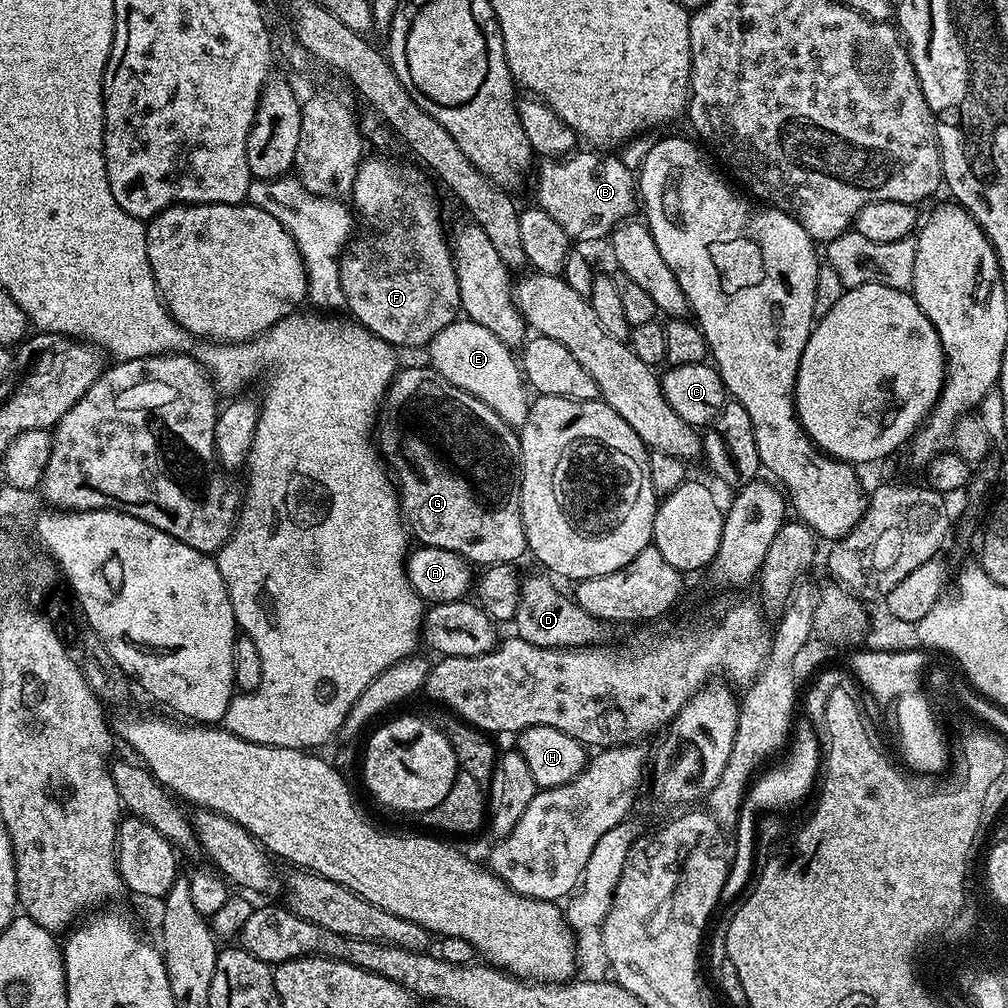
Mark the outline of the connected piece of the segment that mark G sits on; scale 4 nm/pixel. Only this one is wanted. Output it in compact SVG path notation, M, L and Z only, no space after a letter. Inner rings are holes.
M431 366L401 367L380 402L374 440L396 485L400 515L423 547L450 550L473 566L515 565L516 559L528 552L520 513L520 438L517 429L502 422L486 402L458 390Z

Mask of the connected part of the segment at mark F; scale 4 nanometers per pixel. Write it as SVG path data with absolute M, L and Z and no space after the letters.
M364 158L361 161L350 200L359 219L361 216L369 228L365 236L357 235L340 256L341 290L347 310L352 311L349 312L351 319L397 349L423 349L438 330L453 324L461 311L454 253L448 247L442 220L440 224L440 212L435 202L420 189L415 174L388 160Z

